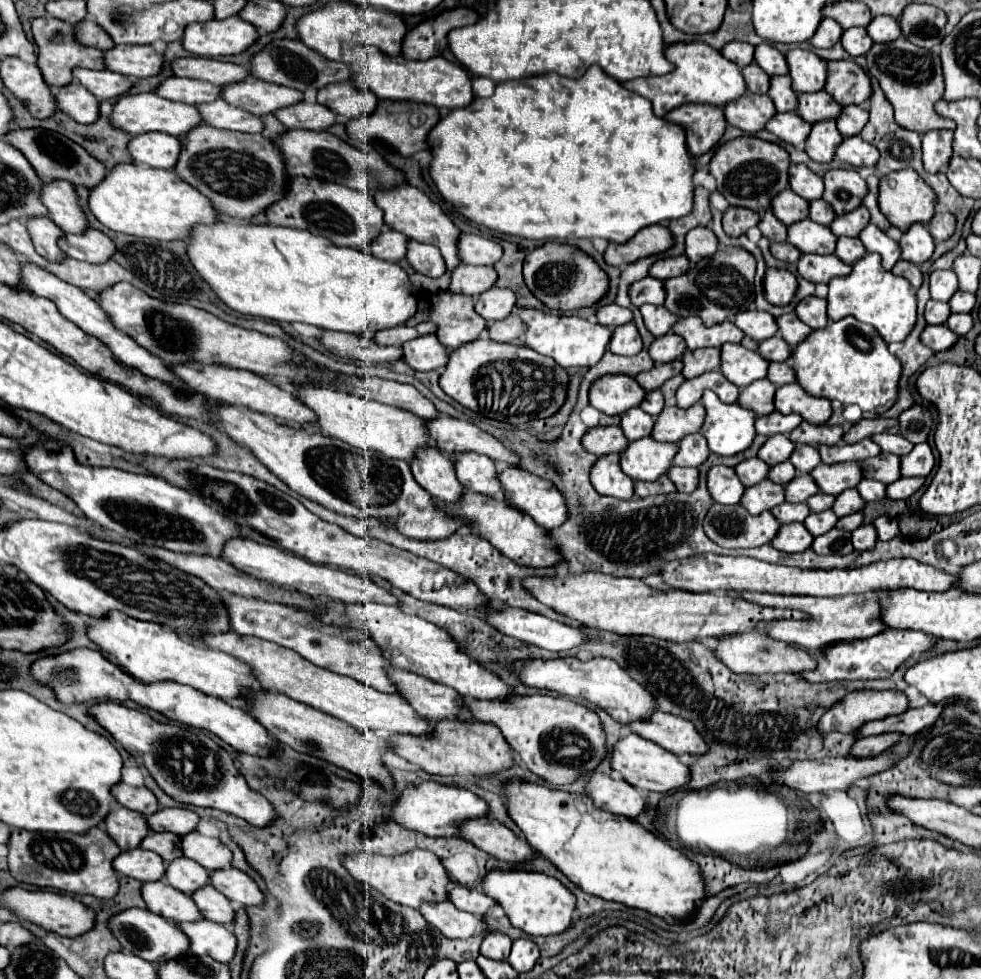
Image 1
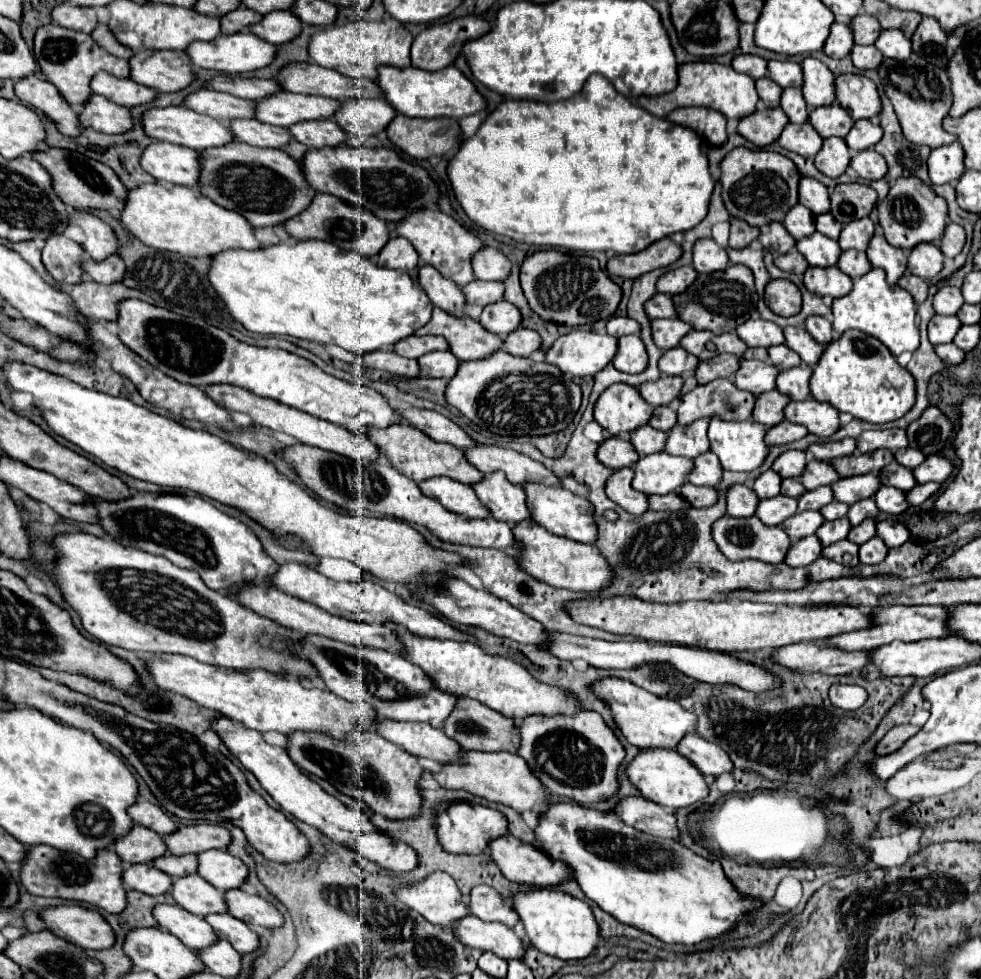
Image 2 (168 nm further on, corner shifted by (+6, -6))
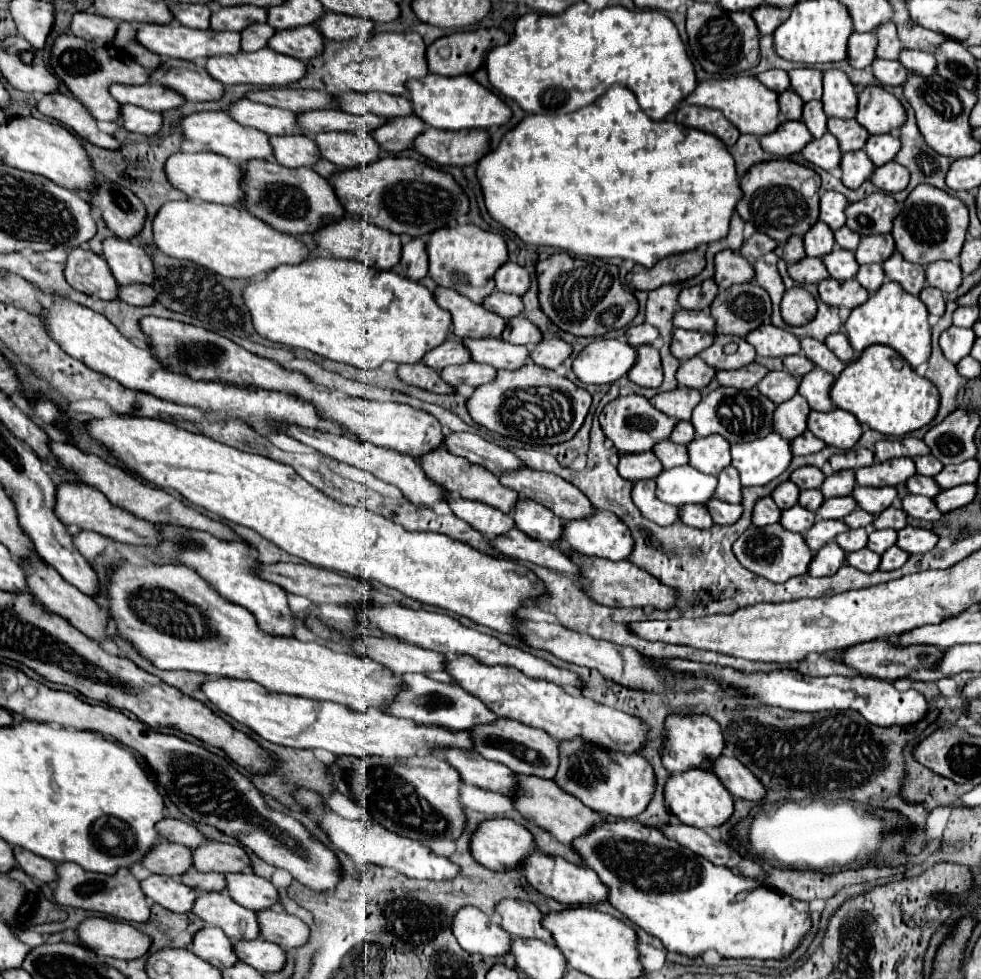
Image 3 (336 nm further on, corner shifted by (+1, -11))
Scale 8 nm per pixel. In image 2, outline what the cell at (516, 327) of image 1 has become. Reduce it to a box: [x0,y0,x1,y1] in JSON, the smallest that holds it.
[502,328,540,356]

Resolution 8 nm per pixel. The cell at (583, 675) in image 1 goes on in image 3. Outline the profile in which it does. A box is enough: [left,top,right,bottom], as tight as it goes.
[663,715,725,773]

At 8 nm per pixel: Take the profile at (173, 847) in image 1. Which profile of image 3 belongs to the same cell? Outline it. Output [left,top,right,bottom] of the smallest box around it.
[181,869,225,893]

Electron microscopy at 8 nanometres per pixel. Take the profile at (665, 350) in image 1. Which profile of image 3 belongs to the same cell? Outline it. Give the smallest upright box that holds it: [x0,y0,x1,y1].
[677,357,715,389]

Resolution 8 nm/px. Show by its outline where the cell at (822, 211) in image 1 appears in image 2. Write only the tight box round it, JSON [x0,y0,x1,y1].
[816,212,842,240]

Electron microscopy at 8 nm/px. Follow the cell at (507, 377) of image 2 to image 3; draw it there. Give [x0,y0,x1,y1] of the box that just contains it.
[467,361,591,445]

